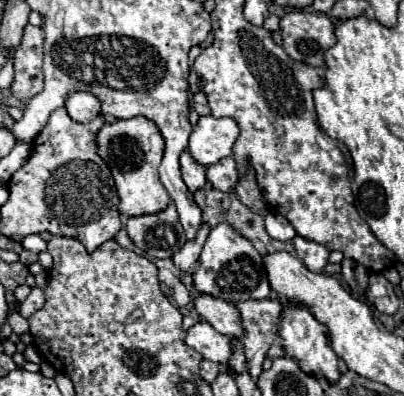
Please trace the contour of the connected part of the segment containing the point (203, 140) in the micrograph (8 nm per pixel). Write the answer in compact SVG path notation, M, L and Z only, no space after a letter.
M201 116L189 138L187 152L203 166L217 164L233 154L233 144L239 138L239 126L231 118Z

